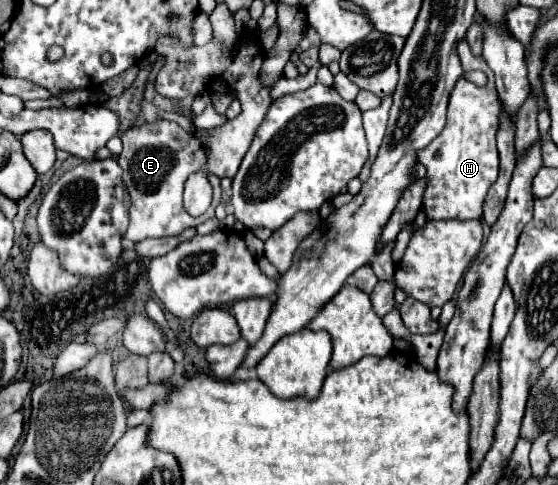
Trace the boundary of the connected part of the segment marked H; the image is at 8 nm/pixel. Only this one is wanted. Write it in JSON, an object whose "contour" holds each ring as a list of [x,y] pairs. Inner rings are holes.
{"contour":[[[460,40],[456,54],[462,62],[462,70],[482,70],[488,76],[486,86],[476,86],[464,76],[458,78],[450,92],[446,126],[440,136],[436,136],[426,148],[416,152],[416,160],[426,166],[426,188],[422,194],[422,210],[428,220],[478,220],[482,218],[482,202],[488,188],[498,178],[498,150],[496,150],[496,130],[500,100],[494,88],[494,74],[484,62],[484,58],[474,58],[470,54],[468,42]],[[440,152],[436,158],[434,154]]]}

